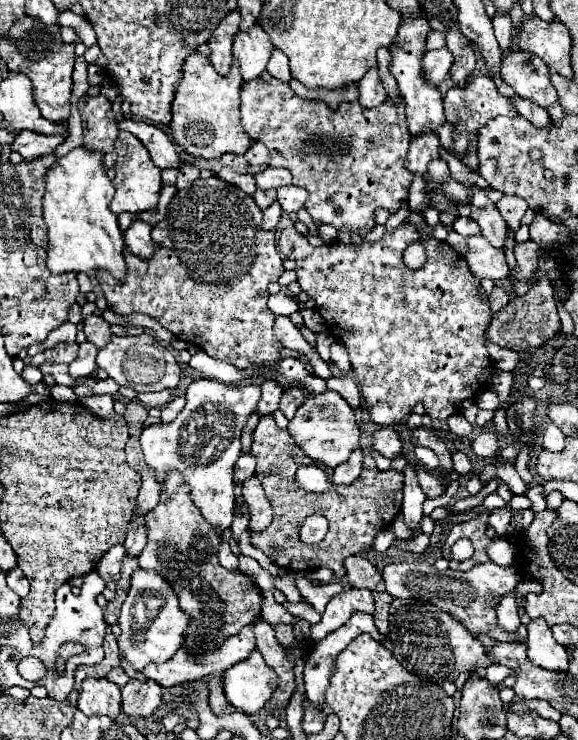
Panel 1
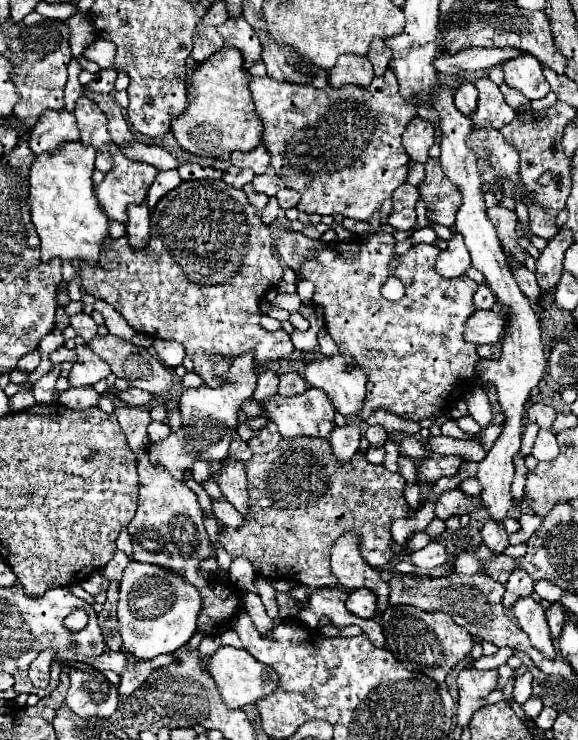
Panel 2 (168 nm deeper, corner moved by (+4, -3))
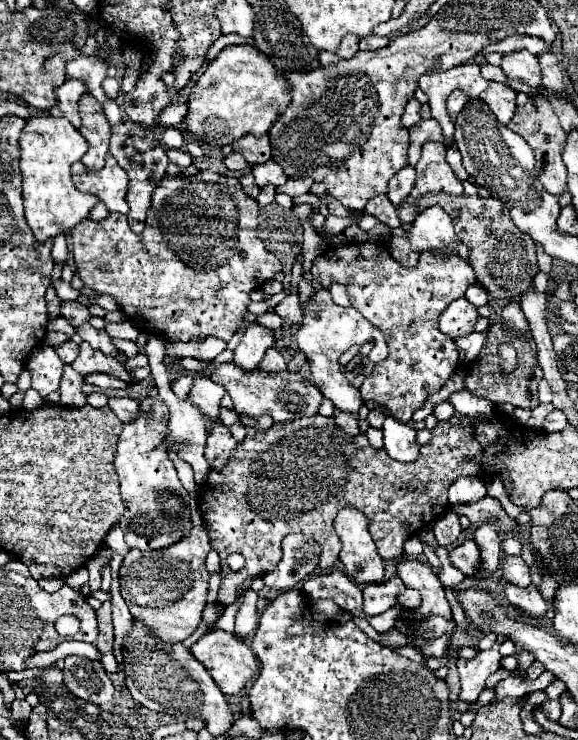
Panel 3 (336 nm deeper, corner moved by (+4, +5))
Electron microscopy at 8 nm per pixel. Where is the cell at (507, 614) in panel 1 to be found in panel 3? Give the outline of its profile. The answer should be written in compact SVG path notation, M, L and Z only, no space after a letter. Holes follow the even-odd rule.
M504 556L502 558L502 574L504 574L504 580L514 584L514 586L520 586L520 588L526 588L530 586L530 568L526 566L526 562L520 558L520 556Z

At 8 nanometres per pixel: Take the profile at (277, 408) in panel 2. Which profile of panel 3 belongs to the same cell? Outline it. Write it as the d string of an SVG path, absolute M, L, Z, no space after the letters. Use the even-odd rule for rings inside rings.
M234 362L218 366L212 374L212 380L222 384L226 392L230 394L234 402L234 410L238 414L248 414L248 416L270 416L274 422L290 422L296 418L306 418L306 416L316 416L318 408L324 400L322 392L318 392L318 386L314 386L310 380L306 380L300 374L290 374L290 372L278 372L270 374L264 370L254 370L254 372L242 372Z

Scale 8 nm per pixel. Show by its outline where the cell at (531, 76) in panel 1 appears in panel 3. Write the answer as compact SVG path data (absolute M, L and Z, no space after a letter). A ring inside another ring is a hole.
M522 50L522 52L512 52L506 54L502 58L500 68L504 70L504 74L510 80L518 80L524 82L528 86L542 86L542 72L540 72L540 64L538 64L538 56Z

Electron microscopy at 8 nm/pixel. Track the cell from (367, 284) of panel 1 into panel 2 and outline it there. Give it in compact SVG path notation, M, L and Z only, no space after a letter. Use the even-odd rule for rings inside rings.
M290 230L284 232L284 236L278 240L278 252L286 262L286 266L290 266L294 272L300 270L304 280L316 286L316 294L312 300L314 304L324 308L328 334L338 344L340 352L344 356L354 358L360 366L364 366L368 374L366 400L360 418L366 420L372 412L384 408L400 418L420 422L438 412L450 410L454 402L466 394L468 390L466 382L474 378L474 366L480 360L480 356L476 352L476 344L468 344L462 338L462 334L464 334L464 322L476 310L472 296L478 284L468 276L458 276L458 278L438 276L434 270L434 262L440 250L428 244L412 246L404 256L400 256L398 266L390 268L390 262L396 254L394 244L396 242L392 234L374 234L368 240L332 242L324 248L314 250L312 246L320 246L318 240L310 240L304 234ZM390 276L396 276L406 288L404 298L398 302L390 302L380 294L382 284Z

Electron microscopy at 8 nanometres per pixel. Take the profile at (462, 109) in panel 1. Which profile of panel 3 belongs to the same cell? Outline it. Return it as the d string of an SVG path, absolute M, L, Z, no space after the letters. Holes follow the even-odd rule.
M490 82L488 90L482 92L480 100L496 114L502 124L508 124L516 110L516 92L500 82Z

